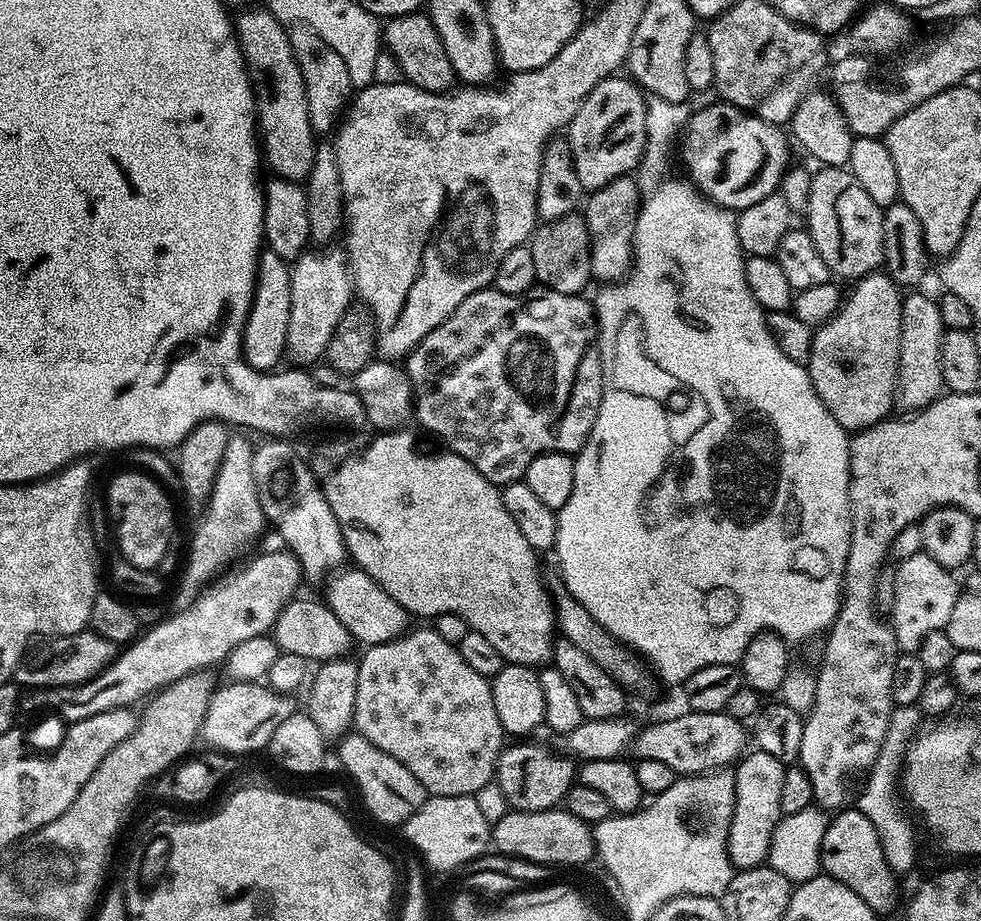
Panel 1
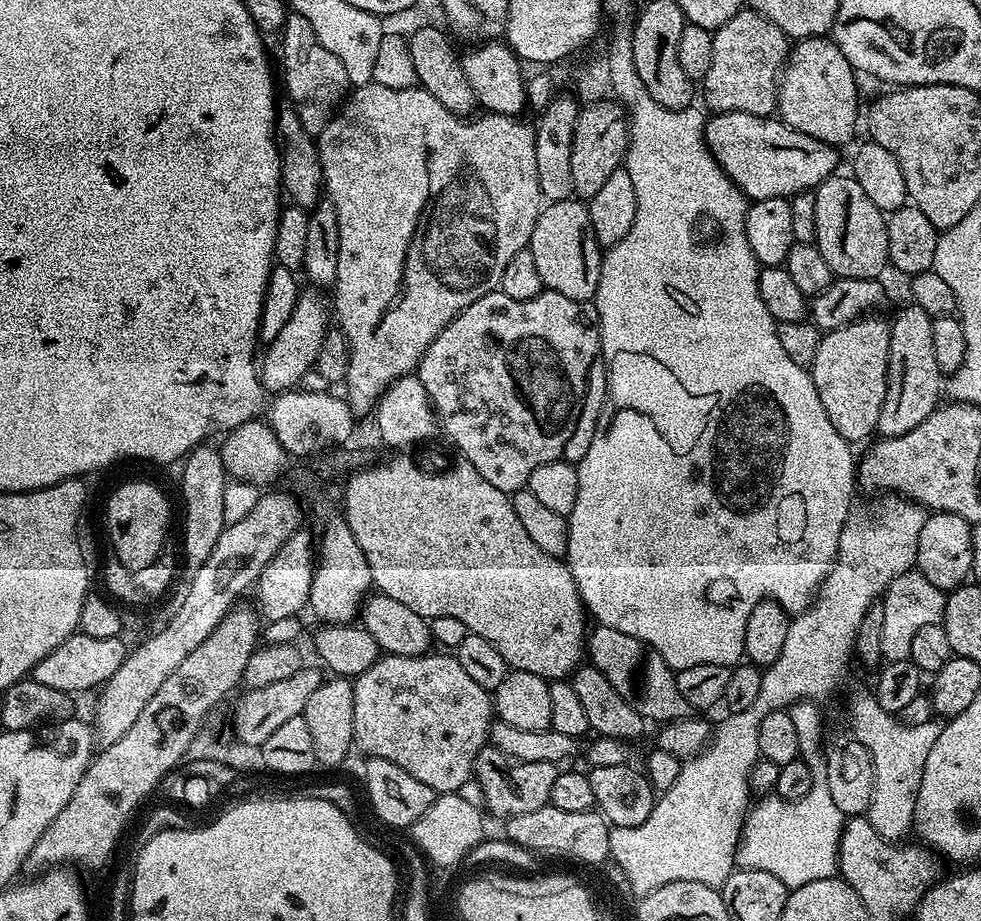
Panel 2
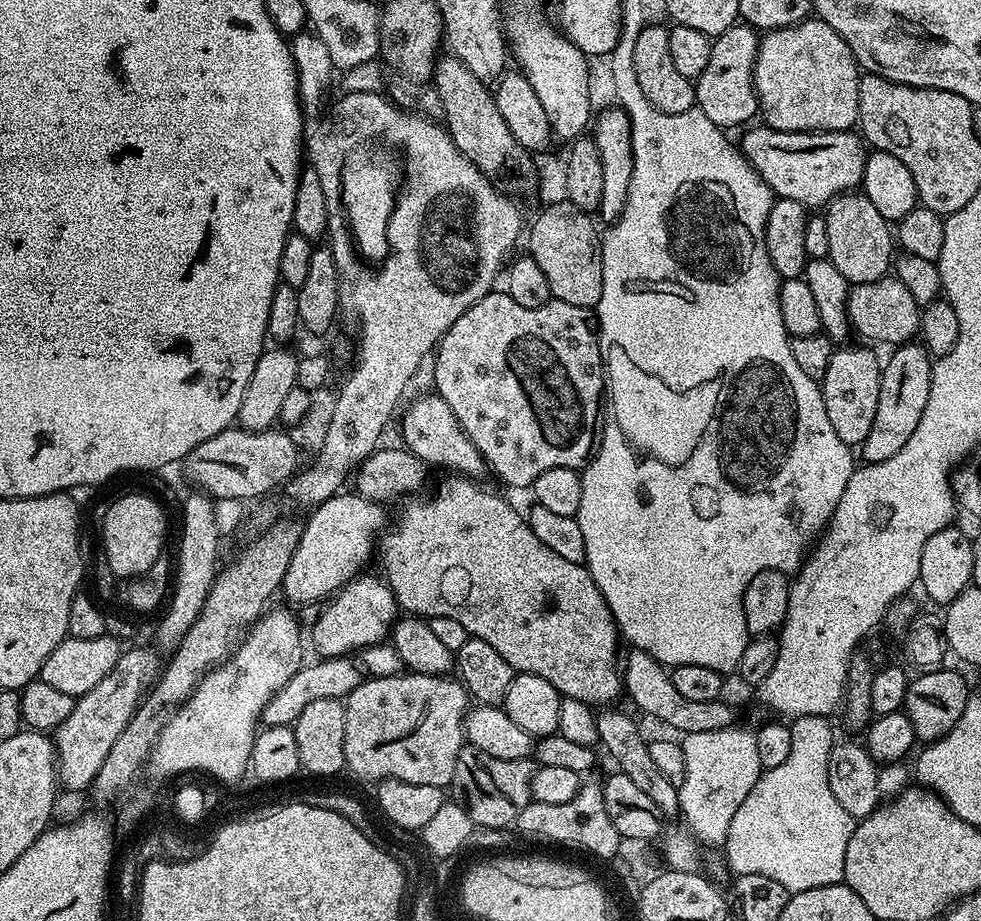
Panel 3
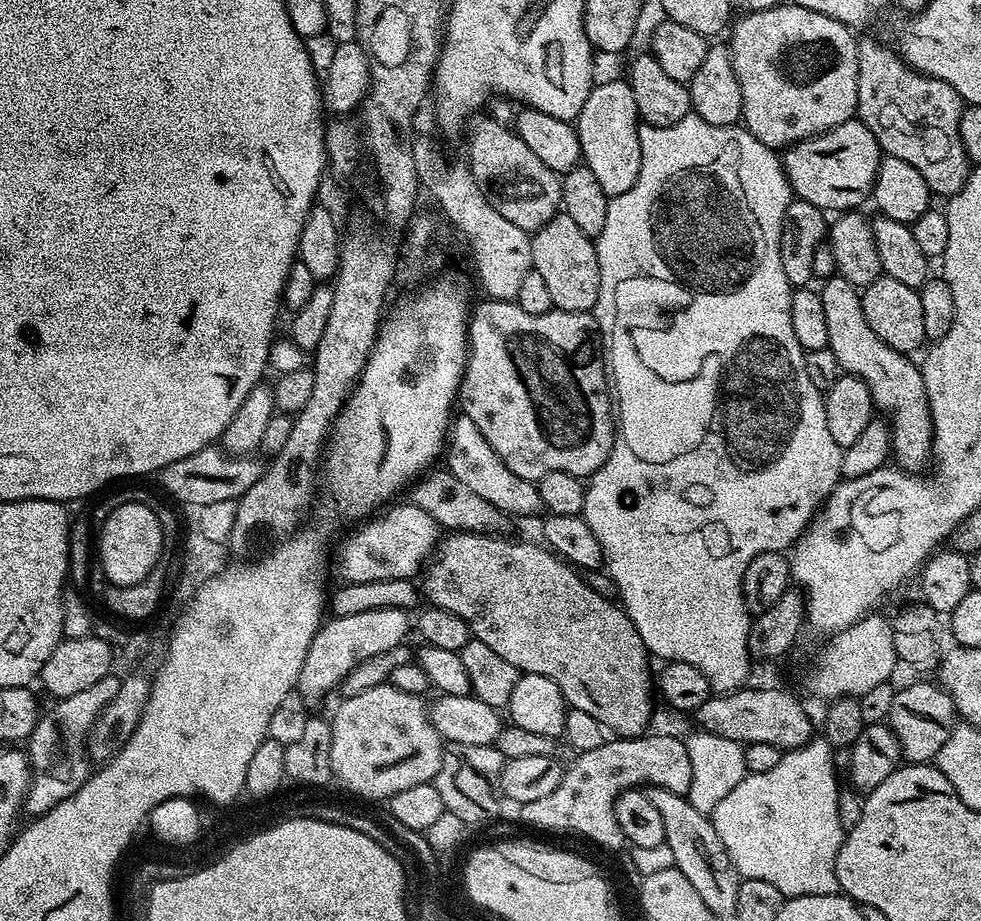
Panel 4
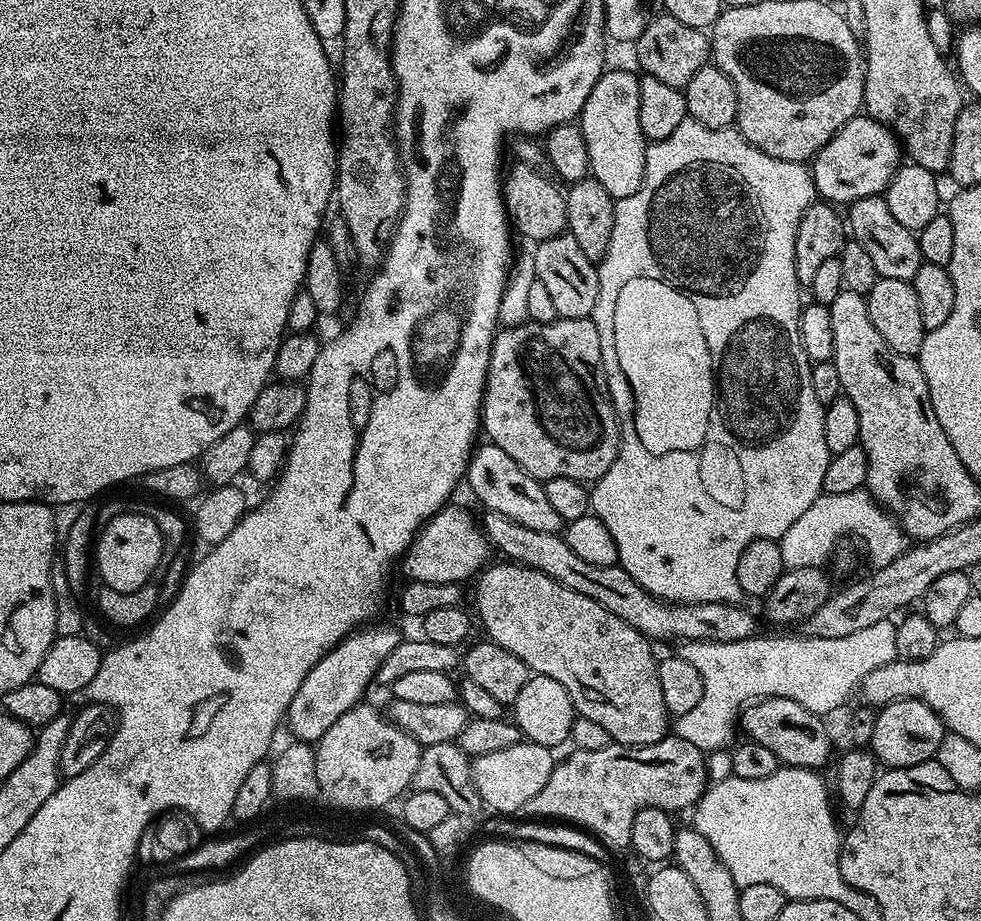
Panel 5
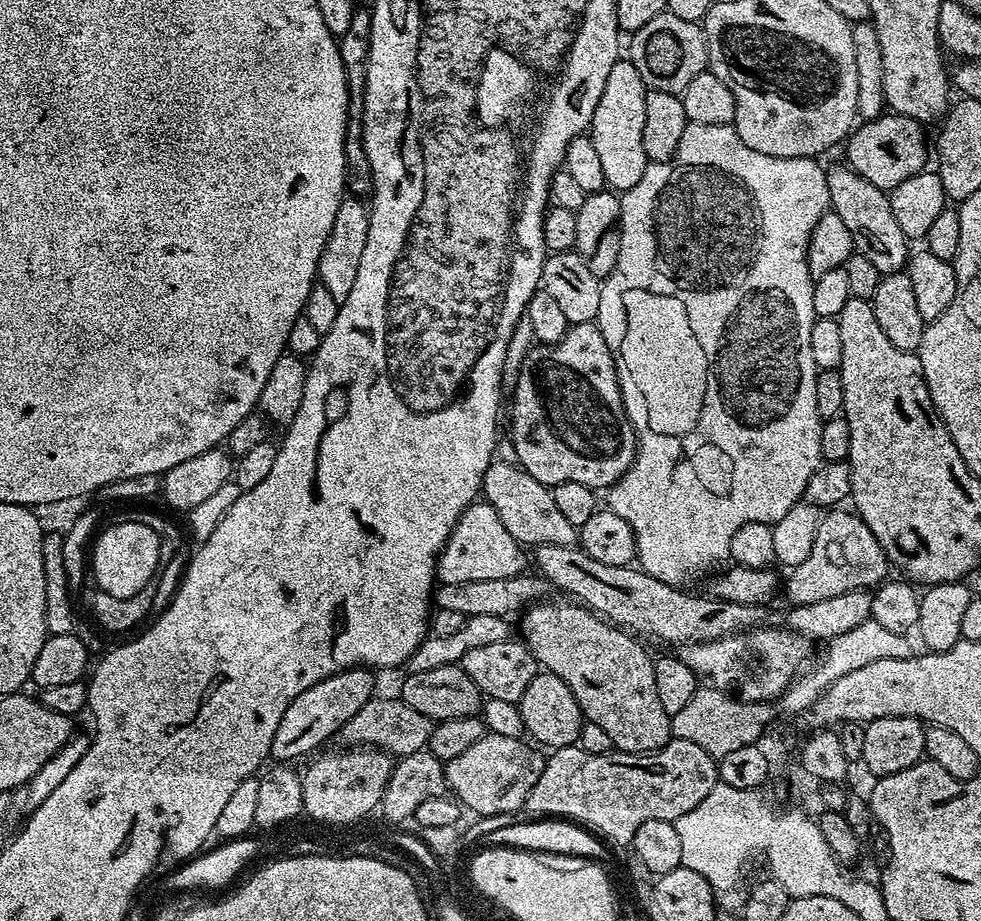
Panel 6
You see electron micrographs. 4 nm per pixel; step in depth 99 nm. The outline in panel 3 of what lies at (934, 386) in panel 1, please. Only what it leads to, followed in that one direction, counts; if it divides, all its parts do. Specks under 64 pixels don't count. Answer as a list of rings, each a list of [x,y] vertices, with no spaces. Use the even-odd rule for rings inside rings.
[[[909,342],[901,344],[883,365],[878,390],[878,410],[874,413],[874,422],[870,426],[870,434],[866,434],[864,443],[859,445],[858,452],[864,455],[865,465],[886,462],[886,458],[894,458],[906,442],[910,442],[910,434],[918,430],[918,422],[926,410],[926,398],[930,398],[930,378],[933,361],[930,359],[923,343]]]

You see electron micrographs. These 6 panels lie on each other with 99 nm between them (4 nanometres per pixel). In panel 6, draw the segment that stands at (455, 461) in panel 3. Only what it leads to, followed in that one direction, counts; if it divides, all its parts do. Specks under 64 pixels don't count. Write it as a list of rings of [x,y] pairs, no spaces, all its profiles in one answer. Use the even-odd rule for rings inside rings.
[[[494,462],[484,475],[483,499],[498,514],[502,526],[519,544],[525,546],[568,546],[578,540],[578,530],[558,510],[549,485],[530,478],[530,474],[512,462]],[[532,544],[532,545],[531,545]]]

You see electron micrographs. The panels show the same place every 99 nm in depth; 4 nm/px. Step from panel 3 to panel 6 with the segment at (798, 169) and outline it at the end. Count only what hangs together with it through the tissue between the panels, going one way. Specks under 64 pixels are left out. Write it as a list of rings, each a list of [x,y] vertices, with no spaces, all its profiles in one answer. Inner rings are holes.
[[[883,114],[876,119],[865,119],[846,141],[848,148],[847,167],[853,168],[866,182],[891,190],[898,182],[914,178],[914,174],[925,171],[930,160],[930,144],[924,141],[925,125],[909,116]]]

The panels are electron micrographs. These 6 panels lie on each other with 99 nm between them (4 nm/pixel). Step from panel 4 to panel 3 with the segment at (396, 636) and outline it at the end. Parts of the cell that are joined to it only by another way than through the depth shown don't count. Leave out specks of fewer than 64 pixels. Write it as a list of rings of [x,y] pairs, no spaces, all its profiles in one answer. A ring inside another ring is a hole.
[[[355,575],[323,605],[317,624],[310,628],[317,657],[356,654],[366,646],[381,643],[391,633],[392,626],[398,619],[398,605],[394,594],[379,575],[364,575]]]

